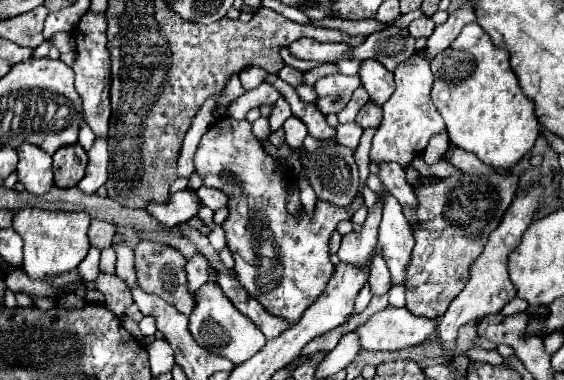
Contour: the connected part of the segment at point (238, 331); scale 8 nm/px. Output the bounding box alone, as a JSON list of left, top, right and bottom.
[189,282,267,364]

